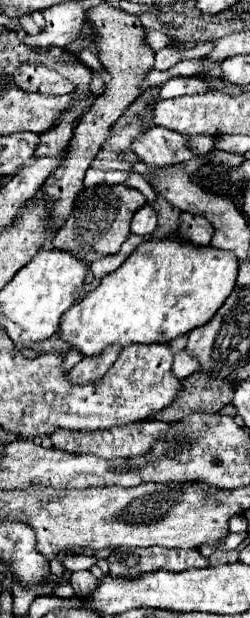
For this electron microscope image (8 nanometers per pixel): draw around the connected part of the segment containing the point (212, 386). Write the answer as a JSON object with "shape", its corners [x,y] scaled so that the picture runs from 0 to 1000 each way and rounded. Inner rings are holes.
{"shape":[[[776,602],[768,608],[728,615],[728,628],[704,638],[696,650],[664,657],[648,667],[616,667],[616,673],[584,673],[584,680],[640,680],[688,686],[776,667],[856,670],[880,667],[904,654],[920,654],[928,641],[936,641],[928,618]]]}

